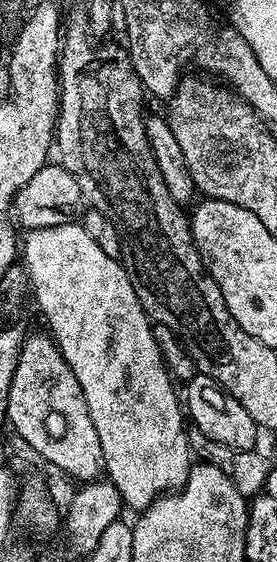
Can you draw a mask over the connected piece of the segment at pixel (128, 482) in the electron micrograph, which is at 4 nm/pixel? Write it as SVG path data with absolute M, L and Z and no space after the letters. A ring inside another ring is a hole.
M78 222L28 230L22 242L22 258L26 260L24 267L30 275L29 291L32 293L33 303L38 303L38 308L42 311L43 318L46 319L47 326L45 327L49 335L54 337L54 342L62 351L62 356L68 362L68 366L72 366L72 374L76 374L76 382L80 382L80 390L84 390L84 398L88 402L88 414L92 414L92 422L96 425L96 435L100 437L100 450L104 450L105 475L110 483L116 486L116 490L122 496L122 503L127 509L145 510L159 496L169 494L185 485L192 467L192 453L188 424L184 419L184 408L180 403L179 393L178 396L174 393L173 386L175 385L172 383L172 376L167 369L166 361L162 359L160 340L154 337L153 330L155 329L152 327L152 321L142 309L142 303L136 298L136 290L132 286L130 275L126 273L126 268L123 267L121 261L108 257L98 243L93 241L85 225Z

